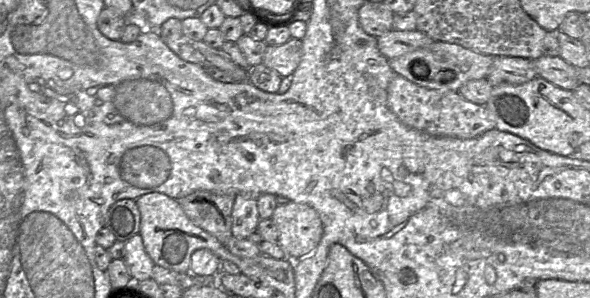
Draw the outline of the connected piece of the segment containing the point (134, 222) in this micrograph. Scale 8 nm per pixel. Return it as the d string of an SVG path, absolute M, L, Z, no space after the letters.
M122 199L115 202L107 211L105 227L115 236L116 241L126 242L139 234L140 212L136 201Z

